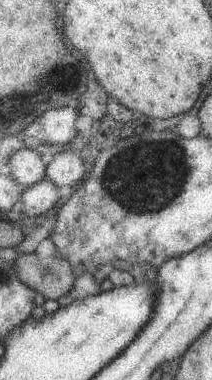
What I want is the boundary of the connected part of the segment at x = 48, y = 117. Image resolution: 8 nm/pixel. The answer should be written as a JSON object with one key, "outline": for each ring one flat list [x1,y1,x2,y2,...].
{"outline":[[74,107,49,110,40,115,32,124,29,124,18,136,20,138,32,136,46,145,69,144,78,134,76,130,78,115,80,115,80,110,76,110]]}

